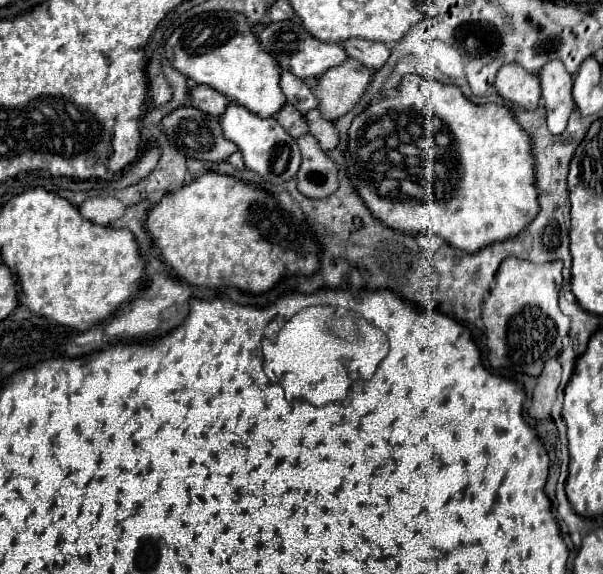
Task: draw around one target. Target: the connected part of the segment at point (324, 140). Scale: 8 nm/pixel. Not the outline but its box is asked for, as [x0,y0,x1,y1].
[306,109,340,151]

